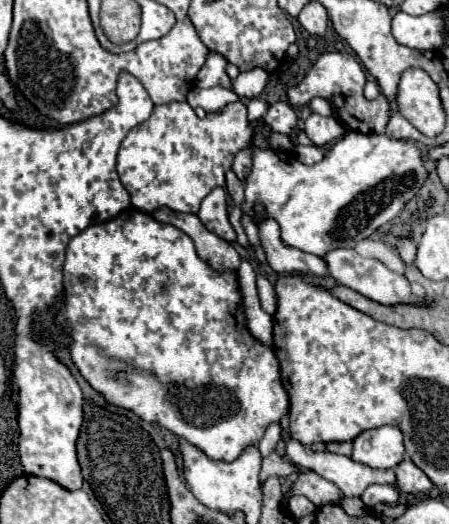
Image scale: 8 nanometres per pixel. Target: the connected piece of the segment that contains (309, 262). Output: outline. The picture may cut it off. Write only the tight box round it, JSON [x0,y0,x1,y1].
[259,219,329,277]

